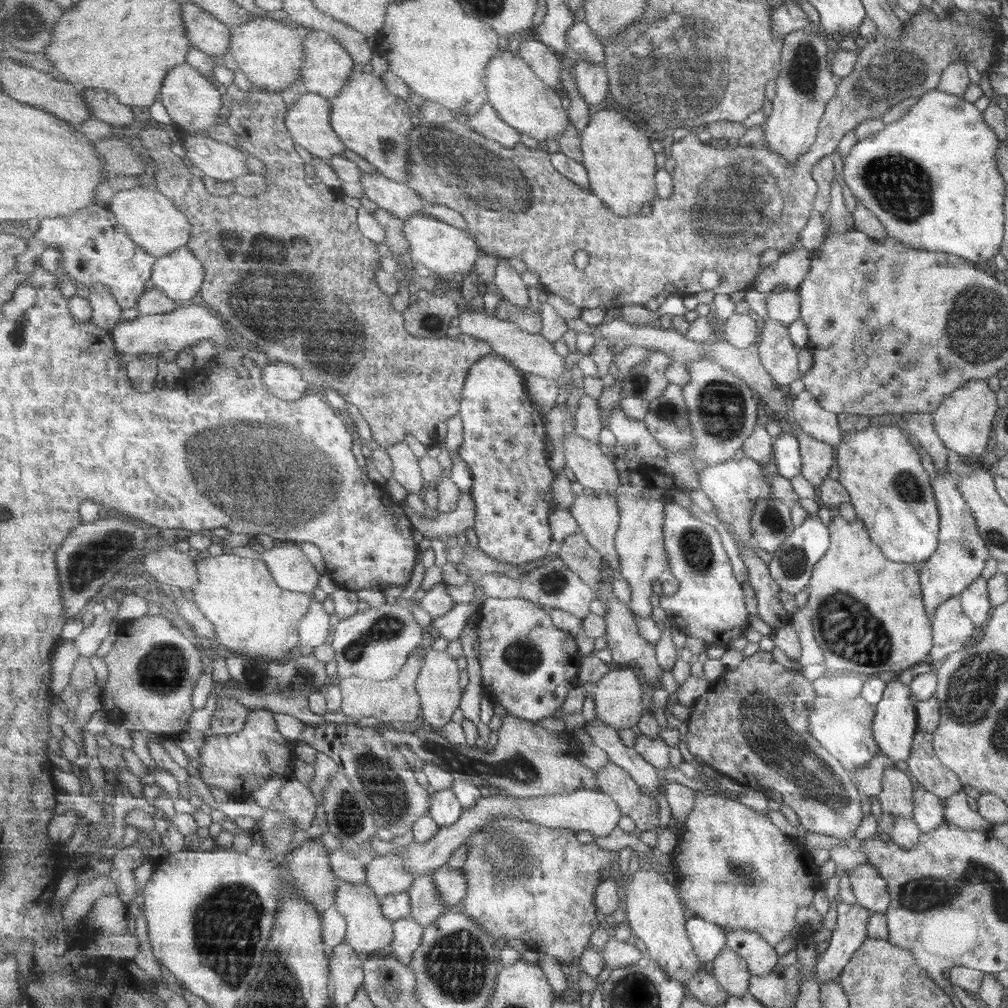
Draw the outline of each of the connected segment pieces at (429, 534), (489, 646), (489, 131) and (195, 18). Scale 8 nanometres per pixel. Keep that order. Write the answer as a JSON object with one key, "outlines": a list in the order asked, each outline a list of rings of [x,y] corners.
{"outlines":[[[[461,493],[457,502],[457,509],[449,513],[440,513],[434,521],[417,516],[405,504],[405,499],[400,504],[403,511],[408,515],[417,535],[422,534],[430,540],[443,535],[453,538],[462,532],[465,533],[467,528],[476,527],[476,503],[470,493]]],[[[487,597],[482,603],[477,617],[477,632],[479,632],[480,642],[480,663],[482,664],[482,679],[484,680],[485,690],[491,693],[501,706],[504,706],[509,714],[518,716],[526,721],[543,720],[553,716],[559,708],[565,704],[569,691],[578,685],[578,674],[582,662],[582,656],[577,652],[577,644],[575,644],[575,637],[563,630],[559,630],[551,616],[549,616],[549,609],[534,603],[533,601],[522,598],[491,598]]],[[[491,103],[485,104],[484,108],[467,122],[478,134],[484,135],[485,138],[492,139],[502,146],[513,149],[522,143],[521,133],[507,124]]],[[[193,2],[181,4],[181,18],[192,47],[219,60],[230,53],[232,32],[224,22]]]]}

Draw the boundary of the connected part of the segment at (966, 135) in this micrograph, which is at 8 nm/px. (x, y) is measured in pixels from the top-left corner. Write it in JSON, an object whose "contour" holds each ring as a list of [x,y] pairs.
{"contour":[[[935,88],[924,92],[918,97],[917,102],[912,104],[899,120],[885,124],[877,134],[855,142],[847,156],[842,159],[841,174],[843,174],[843,180],[855,201],[861,203],[877,217],[877,220],[886,230],[886,234],[890,237],[896,238],[901,244],[915,250],[954,254],[970,261],[972,264],[982,266],[987,258],[991,258],[999,252],[998,248],[1002,243],[1002,232],[1004,229],[1003,201],[1005,185],[996,169],[995,151],[997,151],[996,136],[985,121],[983,121],[981,113],[977,111],[973,103],[967,102],[962,97]]]}

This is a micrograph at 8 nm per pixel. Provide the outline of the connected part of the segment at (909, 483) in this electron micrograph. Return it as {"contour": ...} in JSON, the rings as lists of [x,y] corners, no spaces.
{"contour":[[[870,426],[851,433],[842,433],[834,447],[839,476],[836,479],[850,496],[848,501],[855,510],[856,519],[864,526],[871,542],[890,562],[920,565],[937,548],[938,511],[931,491],[931,480],[919,461],[914,446],[908,443],[904,431],[895,426]]]}

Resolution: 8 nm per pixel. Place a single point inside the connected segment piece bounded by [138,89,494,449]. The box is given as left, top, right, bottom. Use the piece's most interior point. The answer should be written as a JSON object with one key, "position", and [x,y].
{"position":[298,229]}

